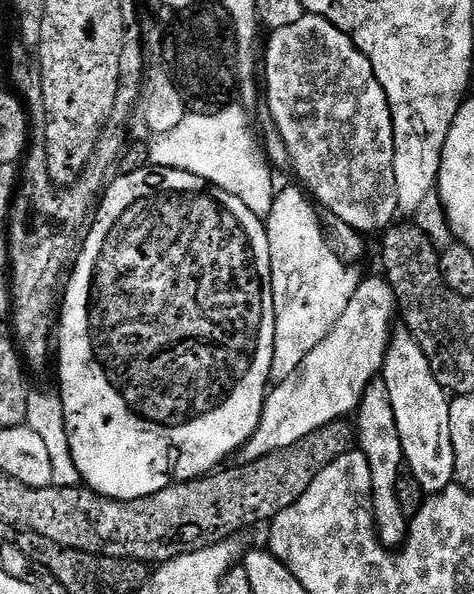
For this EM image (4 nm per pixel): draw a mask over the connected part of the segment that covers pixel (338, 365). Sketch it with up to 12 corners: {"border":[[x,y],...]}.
{"border":[[382,276],[268,392],[256,461],[350,418],[380,376],[397,306]]}

